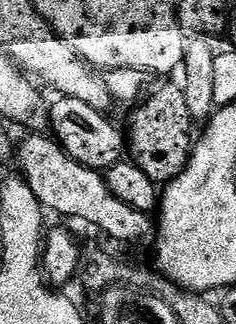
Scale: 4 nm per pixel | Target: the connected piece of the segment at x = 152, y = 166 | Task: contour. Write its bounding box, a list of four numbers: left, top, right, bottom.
[126,83,194,185]

